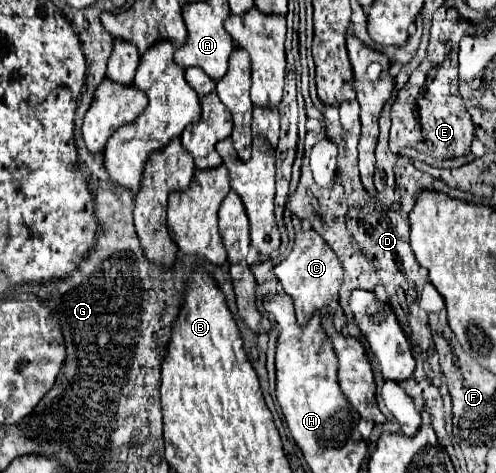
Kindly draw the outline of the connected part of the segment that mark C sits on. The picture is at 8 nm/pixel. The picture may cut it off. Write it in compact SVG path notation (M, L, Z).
M297 230L295 244L291 254L275 266L275 274L283 284L283 290L293 298L297 322L303 326L309 322L313 312L329 306L333 314L335 328L341 330L347 324L345 312L339 306L339 288L343 284L343 264L337 254L329 248L329 244L315 230Z

